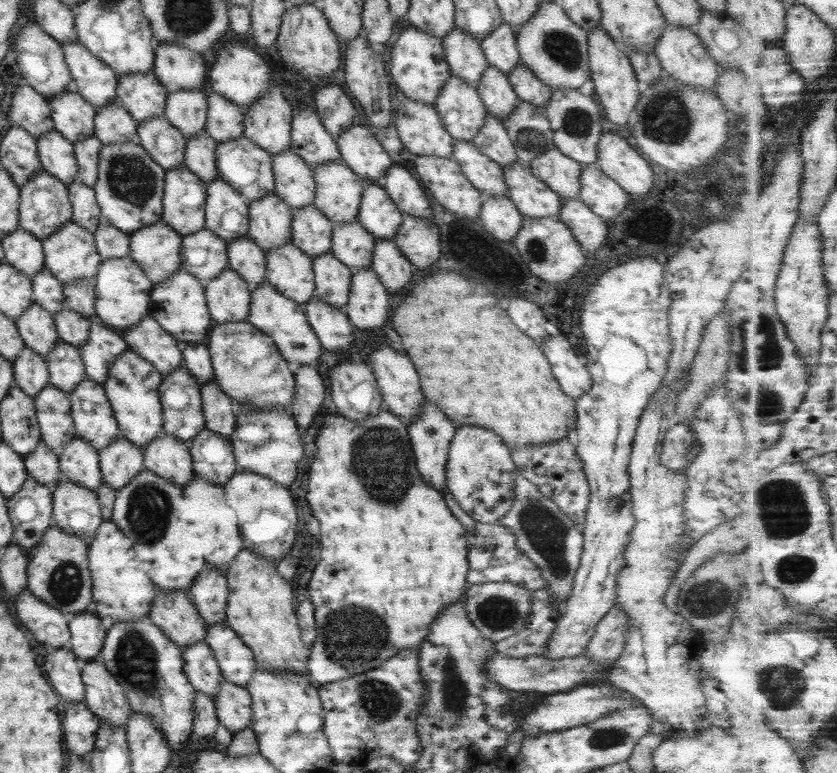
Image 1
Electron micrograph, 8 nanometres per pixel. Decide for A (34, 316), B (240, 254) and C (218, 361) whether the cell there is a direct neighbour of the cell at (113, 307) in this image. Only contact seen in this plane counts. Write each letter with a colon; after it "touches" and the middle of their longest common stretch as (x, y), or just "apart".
A: apart
B: apart
C: apart

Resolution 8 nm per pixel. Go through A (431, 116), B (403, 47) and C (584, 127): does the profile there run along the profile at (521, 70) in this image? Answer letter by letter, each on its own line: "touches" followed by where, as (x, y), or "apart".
A: apart
B: apart
C: touches (547, 98)

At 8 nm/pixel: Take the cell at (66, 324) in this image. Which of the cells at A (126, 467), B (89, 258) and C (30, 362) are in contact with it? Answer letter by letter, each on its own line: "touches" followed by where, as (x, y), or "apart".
A: apart
B: apart
C: apart

